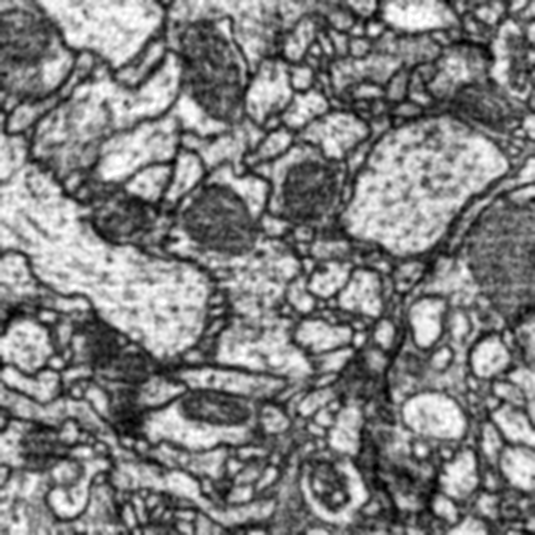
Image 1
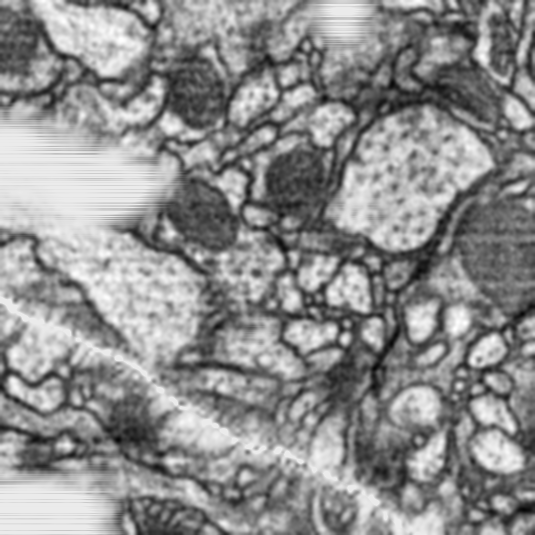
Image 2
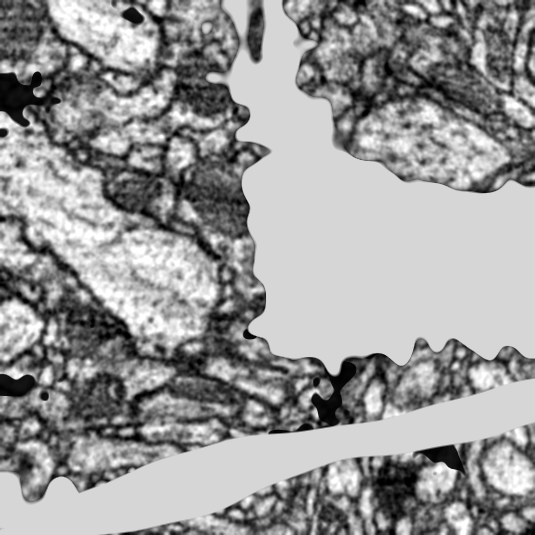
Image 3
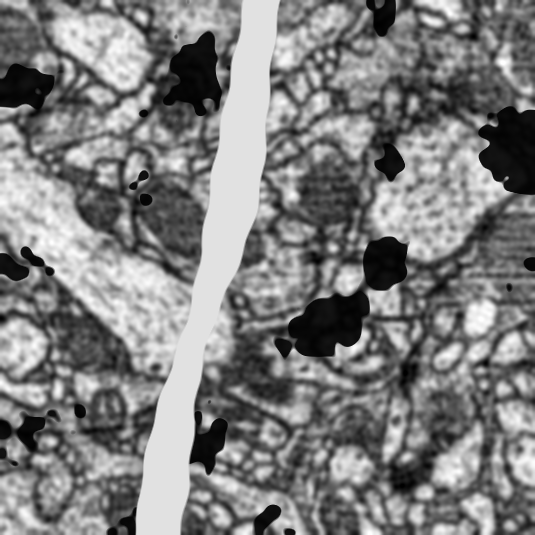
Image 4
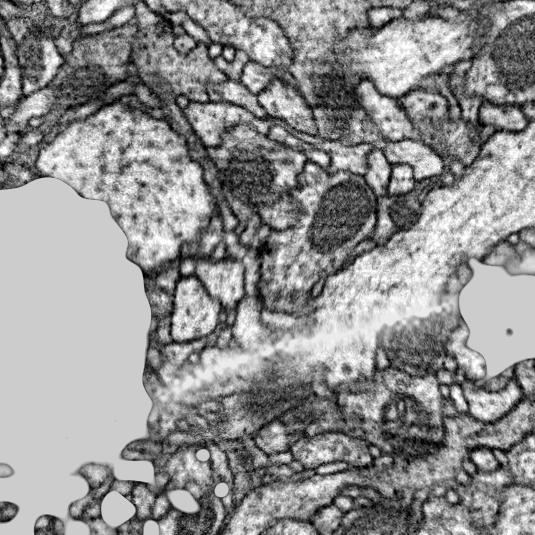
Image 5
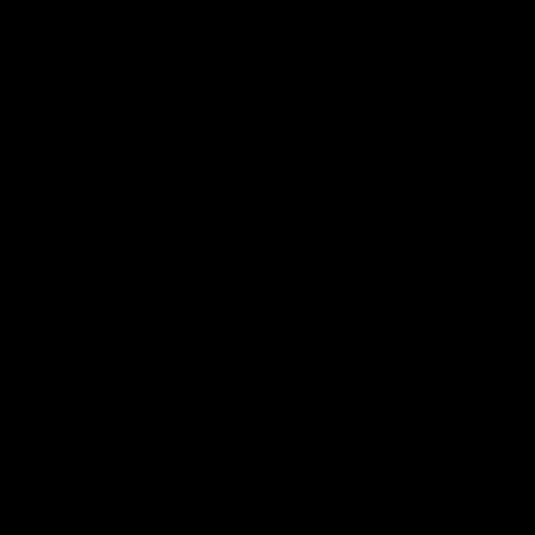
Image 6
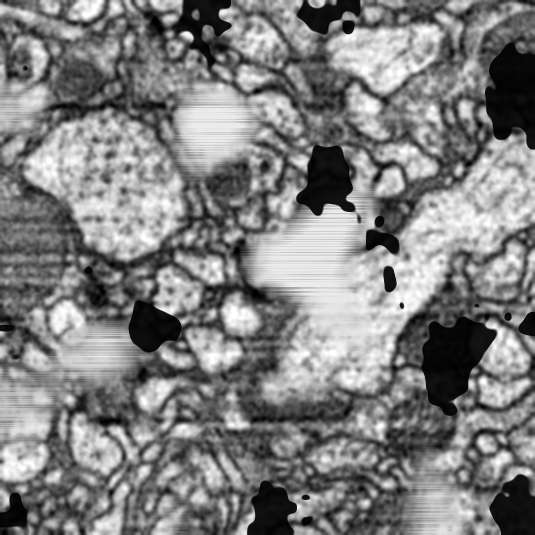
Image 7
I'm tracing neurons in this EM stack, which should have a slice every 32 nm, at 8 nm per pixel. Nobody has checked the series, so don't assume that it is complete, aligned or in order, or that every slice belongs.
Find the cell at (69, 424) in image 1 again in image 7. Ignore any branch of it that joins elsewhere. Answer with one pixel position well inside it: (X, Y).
(484, 442)

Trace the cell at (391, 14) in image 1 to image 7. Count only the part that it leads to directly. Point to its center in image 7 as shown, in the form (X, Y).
(86, 8)

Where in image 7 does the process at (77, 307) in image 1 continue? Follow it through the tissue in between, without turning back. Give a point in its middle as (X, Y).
(497, 280)

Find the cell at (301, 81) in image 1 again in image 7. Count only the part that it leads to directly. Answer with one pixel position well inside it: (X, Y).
(248, 78)

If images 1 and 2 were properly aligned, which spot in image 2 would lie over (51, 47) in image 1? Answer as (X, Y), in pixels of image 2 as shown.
(37, 49)

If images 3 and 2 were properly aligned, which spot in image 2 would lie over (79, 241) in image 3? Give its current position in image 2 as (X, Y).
(84, 258)

